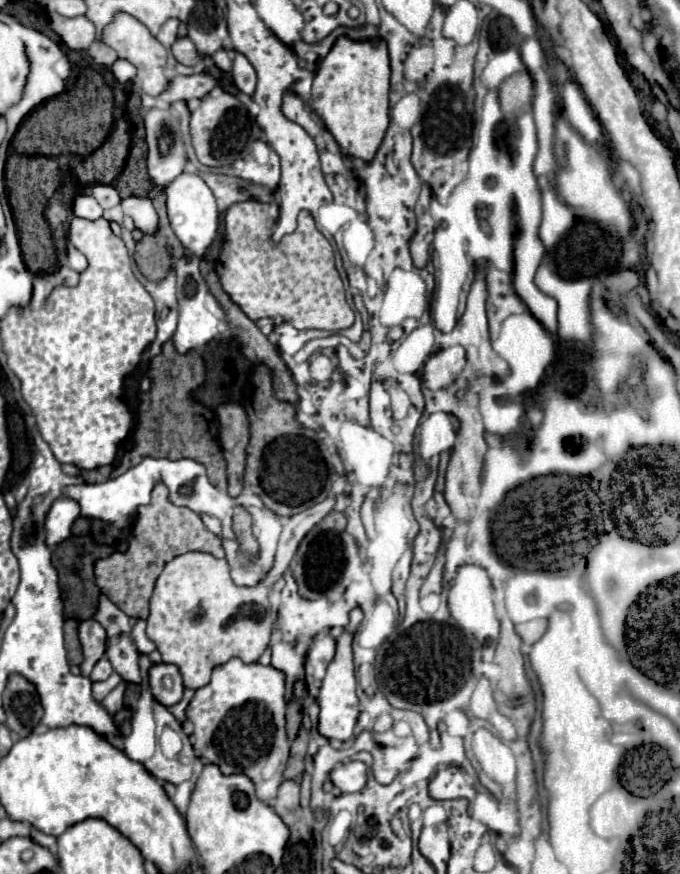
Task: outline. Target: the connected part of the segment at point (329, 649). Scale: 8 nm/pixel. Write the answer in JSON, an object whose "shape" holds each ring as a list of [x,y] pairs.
{"shape":[[[324,634],[324,636],[318,636],[314,638],[312,646],[310,646],[310,654],[308,654],[308,660],[310,660],[310,666],[312,666],[312,676],[316,680],[322,680],[324,674],[326,674],[326,666],[328,662],[332,660],[334,656],[334,638]]]}

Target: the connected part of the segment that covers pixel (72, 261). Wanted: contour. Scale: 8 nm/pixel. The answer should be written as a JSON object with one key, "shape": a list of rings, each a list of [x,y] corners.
{"shape":[[[68,244],[68,264],[70,264],[70,268],[74,268],[76,272],[82,272],[84,268],[86,268],[86,258],[84,258],[84,254],[80,254],[72,244]]]}

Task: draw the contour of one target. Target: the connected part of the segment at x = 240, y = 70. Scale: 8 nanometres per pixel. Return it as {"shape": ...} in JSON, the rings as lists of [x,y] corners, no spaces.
{"shape":[[[236,54],[236,58],[234,58],[232,78],[234,78],[234,84],[236,84],[236,88],[240,92],[244,92],[248,96],[254,94],[254,88],[256,88],[256,72],[254,72],[252,64],[242,54]]]}

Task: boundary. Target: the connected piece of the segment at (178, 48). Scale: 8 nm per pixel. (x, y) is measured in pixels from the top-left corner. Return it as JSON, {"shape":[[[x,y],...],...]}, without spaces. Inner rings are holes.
{"shape":[[[180,38],[172,44],[172,54],[176,58],[176,62],[186,64],[186,66],[194,66],[196,64],[196,48],[188,38]]]}

